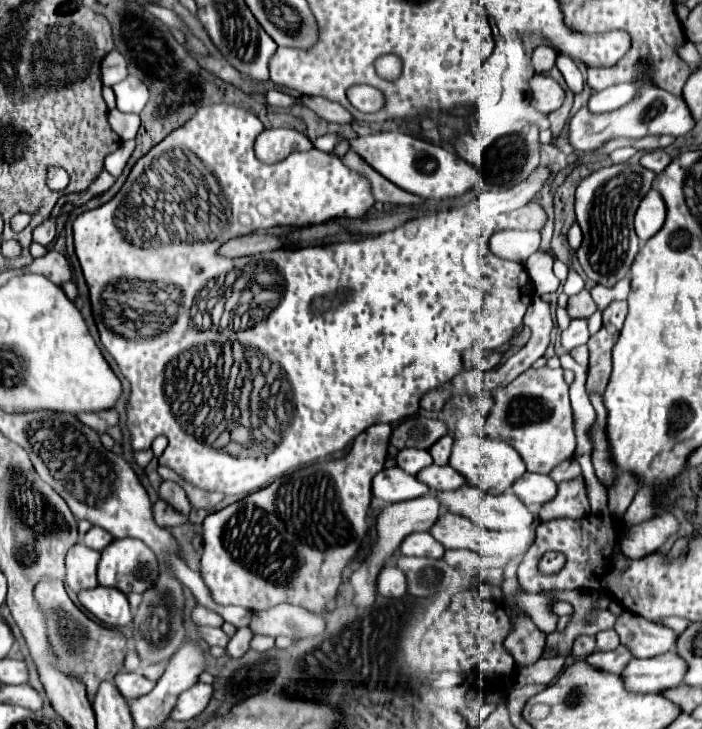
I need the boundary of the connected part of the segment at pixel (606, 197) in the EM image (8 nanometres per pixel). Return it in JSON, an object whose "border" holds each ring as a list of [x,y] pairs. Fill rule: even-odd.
{"border":[[[632,162],[600,168],[580,182],[576,190],[576,220],[582,228],[584,240],[578,250],[578,262],[594,282],[614,286],[630,272],[640,250],[638,236],[634,232],[634,214],[640,200],[650,190],[654,176],[654,172]]]}

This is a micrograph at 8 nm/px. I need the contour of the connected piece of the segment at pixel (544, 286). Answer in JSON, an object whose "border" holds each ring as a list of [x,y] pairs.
{"border":[[[537,251],[532,254],[526,261],[526,272],[528,272],[538,296],[556,292],[560,286],[560,280],[554,276],[553,262],[547,252]]]}

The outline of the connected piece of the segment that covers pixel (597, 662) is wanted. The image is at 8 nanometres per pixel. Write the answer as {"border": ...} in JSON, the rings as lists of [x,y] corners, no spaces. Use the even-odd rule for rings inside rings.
{"border":[[[618,646],[616,650],[610,650],[610,652],[594,652],[586,658],[586,662],[590,666],[594,666],[596,670],[620,674],[630,658],[632,658],[632,654],[626,650],[626,646]]]}

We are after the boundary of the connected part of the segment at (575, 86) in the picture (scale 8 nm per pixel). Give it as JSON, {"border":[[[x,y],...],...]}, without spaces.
{"border":[[[558,56],[556,66],[558,66],[560,72],[564,74],[564,78],[566,78],[566,82],[568,82],[568,88],[570,88],[574,94],[580,94],[580,92],[582,92],[582,74],[580,74],[578,66],[576,66],[574,62],[568,62],[566,56]]]}

